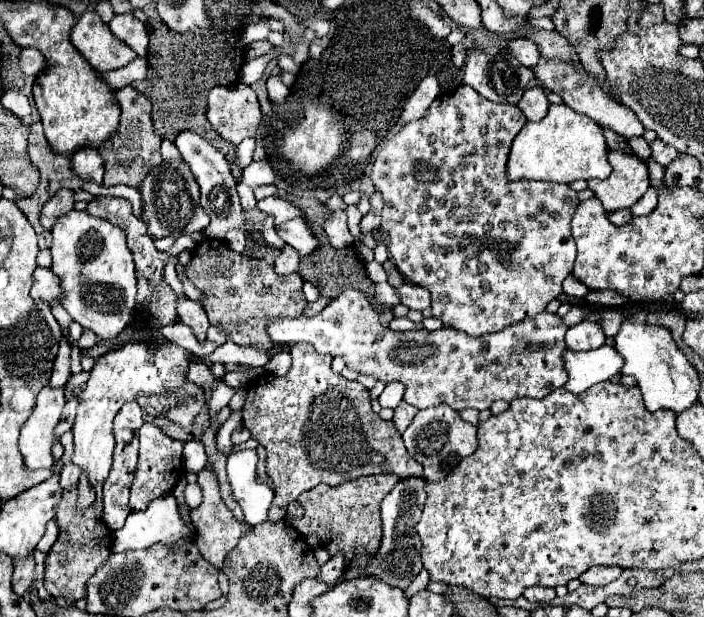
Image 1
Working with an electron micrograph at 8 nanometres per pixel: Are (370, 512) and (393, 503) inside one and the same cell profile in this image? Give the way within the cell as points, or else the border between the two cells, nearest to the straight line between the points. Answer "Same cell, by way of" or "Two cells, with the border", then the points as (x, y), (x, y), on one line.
Two cells, with the border (377, 551), (382, 539), (380, 504), (386, 497), (386, 494), (389, 494), (390, 490), (394, 489), (394, 486), (401, 479)

